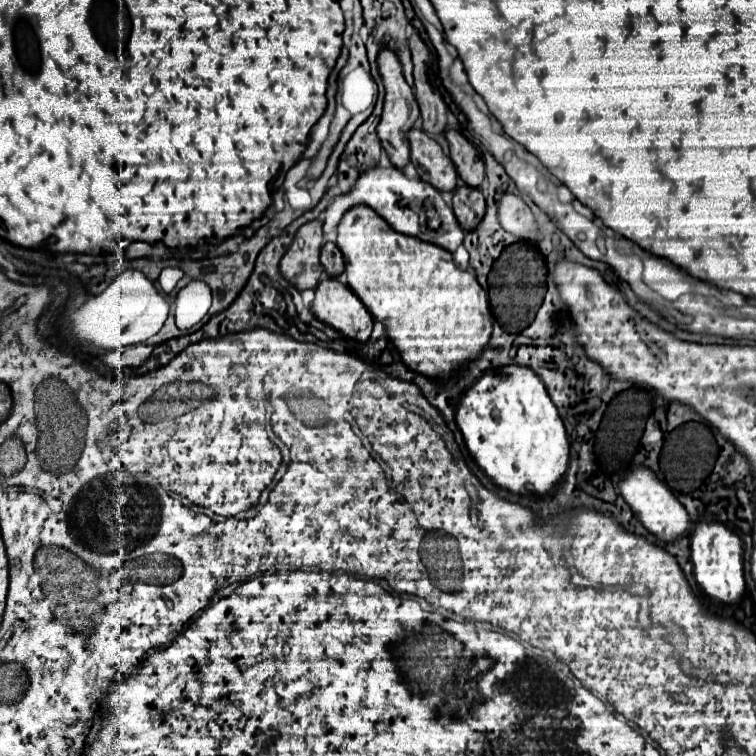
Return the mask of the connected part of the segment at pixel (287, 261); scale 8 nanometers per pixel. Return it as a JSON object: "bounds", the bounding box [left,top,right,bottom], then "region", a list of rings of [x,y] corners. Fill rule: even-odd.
{"bounds":[280,220,324,290],"region":[[[312,220],[304,224],[294,240],[292,246],[286,250],[284,258],[280,260],[280,274],[296,288],[308,290],[316,288],[324,276],[320,266],[320,248],[322,248],[322,222]]]}

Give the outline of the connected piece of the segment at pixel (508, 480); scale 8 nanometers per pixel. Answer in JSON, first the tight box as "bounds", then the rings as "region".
{"bounds":[456,366,570,496],"region":[[[512,366],[512,370],[504,370],[504,376],[492,370],[484,372],[460,398],[456,422],[470,456],[498,488],[550,496],[564,480],[570,442],[542,380],[530,368]]]}

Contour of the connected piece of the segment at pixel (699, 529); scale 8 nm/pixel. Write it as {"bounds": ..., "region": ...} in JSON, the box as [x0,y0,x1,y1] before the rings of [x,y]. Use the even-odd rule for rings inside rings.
{"bounds":[692,522,746,606],"region":[[[698,522],[692,538],[692,564],[694,564],[694,576],[700,586],[700,590],[710,598],[724,606],[732,606],[740,602],[746,590],[744,572],[742,572],[742,542],[740,538],[730,532],[726,526],[718,522]]]}

